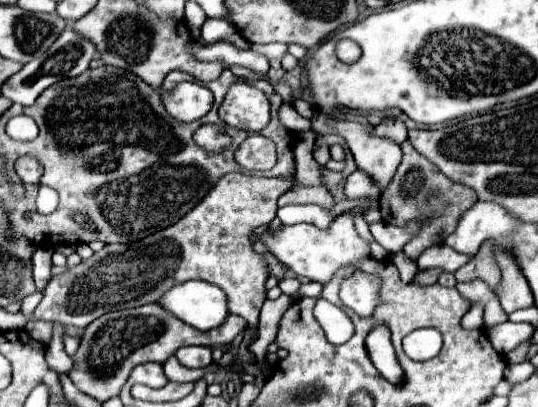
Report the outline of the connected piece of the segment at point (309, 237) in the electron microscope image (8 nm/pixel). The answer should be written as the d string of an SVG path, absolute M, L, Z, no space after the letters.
M342 213L332 221L330 227L318 229L310 223L296 223L296 225L280 225L274 233L262 233L260 241L268 247L268 251L290 271L296 273L296 277L306 277L310 281L328 283L342 265L356 263L356 259L370 253L368 243L356 233L354 229L354 217L352 213Z

